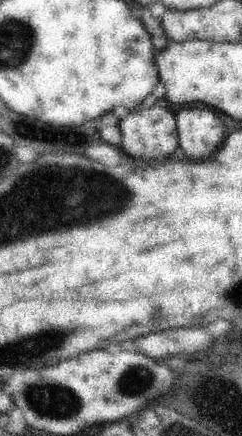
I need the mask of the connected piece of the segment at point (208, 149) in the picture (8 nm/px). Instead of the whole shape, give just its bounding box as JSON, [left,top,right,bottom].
[175,105,226,159]

